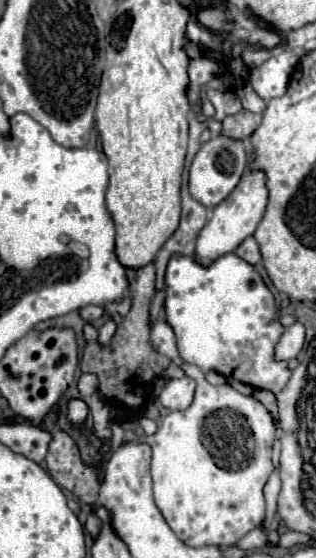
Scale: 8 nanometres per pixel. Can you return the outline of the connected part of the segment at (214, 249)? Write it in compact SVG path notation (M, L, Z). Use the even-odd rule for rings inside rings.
M247 171L239 181L239 185L235 187L235 191L231 191L231 195L213 209L211 221L199 231L199 237L195 241L195 255L193 255L195 261L199 261L199 265L211 265L211 261L227 253L233 253L239 247L239 241L253 235L265 213L265 205L267 205L267 189L265 189L263 173Z

